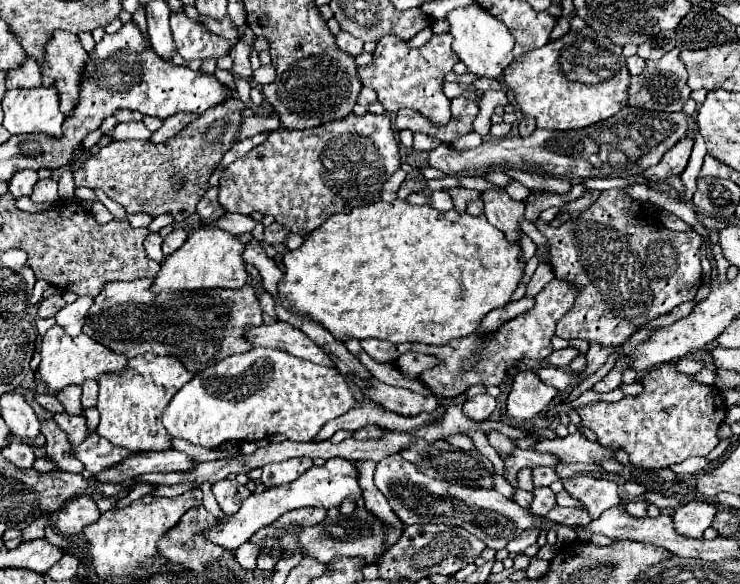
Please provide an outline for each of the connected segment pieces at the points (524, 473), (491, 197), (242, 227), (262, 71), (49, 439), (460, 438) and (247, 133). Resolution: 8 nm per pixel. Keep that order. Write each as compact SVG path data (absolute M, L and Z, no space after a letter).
M524 468L519 471L517 479L519 488L526 491L533 491L534 484L532 481L532 470L530 468Z
M504 189L484 191L482 201L484 201L484 215L488 217L488 221L494 227L502 229L508 241L518 241L522 233L518 221L524 217L524 203L510 199L510 195Z
M226 213L222 219L218 219L214 223L218 229L224 229L228 233L240 235L240 233L250 233L256 227L256 221L248 215L240 215L240 213Z
M268 65L268 67L260 67L260 69L256 69L256 71L254 71L252 79L254 79L256 83L260 83L260 85L272 83L272 81L276 79L276 69L274 69L272 65Z
M54 417L40 419L40 433L46 437L48 459L52 459L60 471L82 473L84 465L80 465L80 461L72 457L72 443L68 441L68 435L56 425Z
M461 434L450 435L448 437L448 442L451 445L466 451L474 451L476 449L473 441L465 435L461 435Z
M246 117L240 125L240 139L258 135L258 133L272 133L280 127L280 119L278 117Z

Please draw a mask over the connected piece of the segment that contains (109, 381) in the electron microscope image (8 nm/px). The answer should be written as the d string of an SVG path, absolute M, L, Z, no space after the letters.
M138 355L128 359L128 367L120 373L100 375L98 411L100 425L96 433L108 439L112 445L122 445L132 453L138 451L164 451L170 449L168 431L162 425L162 411L194 375L172 355Z

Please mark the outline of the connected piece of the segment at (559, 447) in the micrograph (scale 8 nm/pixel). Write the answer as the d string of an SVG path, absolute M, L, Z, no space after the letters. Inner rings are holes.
M580 431L552 441L536 441L534 449L554 455L560 463L598 463L602 457L614 457L614 449L588 441Z

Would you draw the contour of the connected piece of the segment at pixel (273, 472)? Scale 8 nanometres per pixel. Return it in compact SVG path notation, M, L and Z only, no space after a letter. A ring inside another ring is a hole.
M296 457L296 459L288 459L288 461L280 461L280 463L270 463L270 465L262 467L260 481L266 487L286 485L286 483L298 479L312 465L314 465L312 459L306 459L306 457Z

